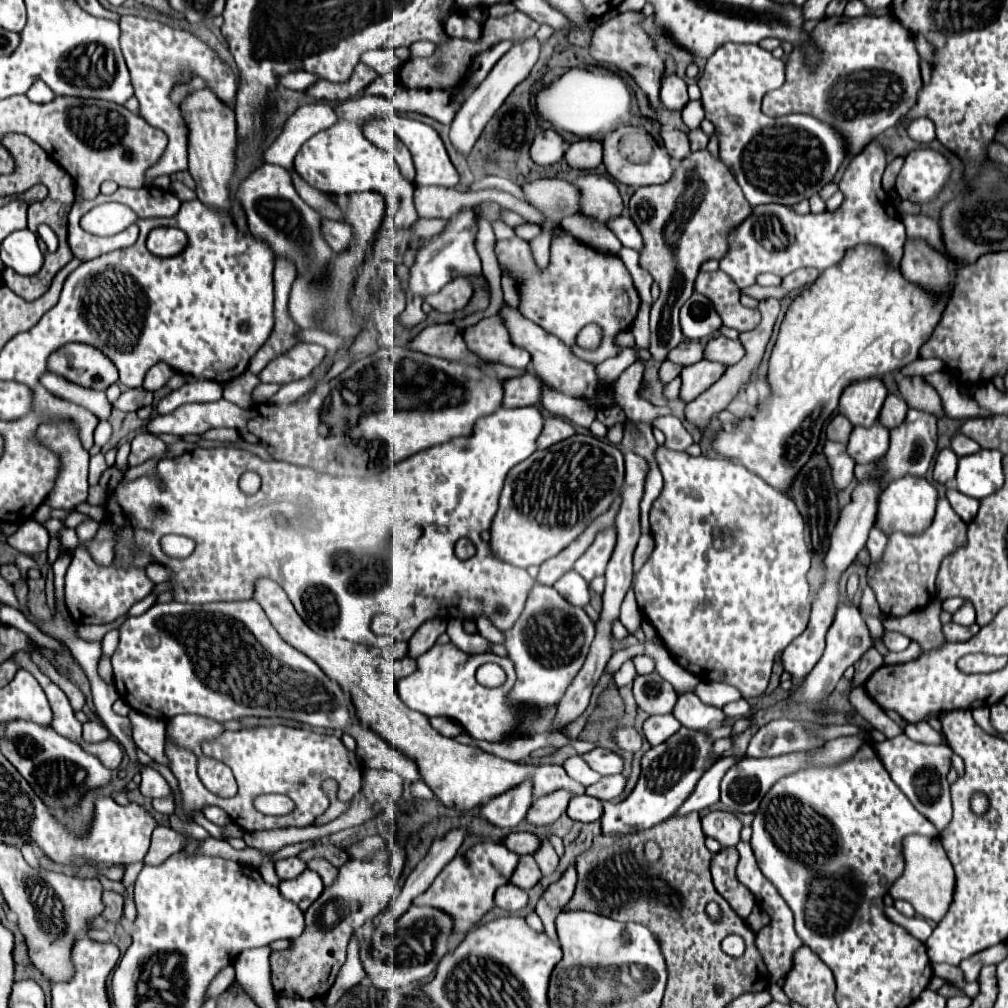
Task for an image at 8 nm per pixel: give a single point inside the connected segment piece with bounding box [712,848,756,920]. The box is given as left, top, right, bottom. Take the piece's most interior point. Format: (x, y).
(724, 864)

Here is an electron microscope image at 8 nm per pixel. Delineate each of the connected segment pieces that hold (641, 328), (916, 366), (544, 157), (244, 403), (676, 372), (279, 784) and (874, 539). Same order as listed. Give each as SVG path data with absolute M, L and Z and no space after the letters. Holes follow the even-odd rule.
M642 304L638 310L638 316L632 324L632 334L636 338L636 348L648 348L648 338L650 338L650 326L648 326L648 314L650 314L650 306Z
M918 358L914 360L912 364L908 364L902 374L908 376L908 374L920 374L920 376L928 376L932 372L940 372L944 370L944 362L940 358Z
M554 130L540 132L532 142L532 160L540 166L550 166L564 160L564 154L566 154L566 142Z
M246 370L238 378L234 378L228 388L224 388L224 398L234 402L234 404L238 404L240 408L250 408L254 404L252 390L258 384L260 384L260 378L256 374L252 374L250 370Z
M666 360L666 362L660 366L660 380L662 380L664 384L668 384L668 382L674 380L676 376L680 376L680 372L682 372L682 366L680 366L680 364L674 364L674 362Z
M260 726L238 732L228 730L224 738L216 742L204 742L204 756L216 758L232 768L238 782L238 794L234 798L220 798L204 788L196 774L194 754L188 754L186 750L166 750L166 756L170 758L172 772L178 778L184 810L188 816L192 816L192 810L202 810L204 806L214 804L226 810L232 822L246 832L312 826L314 820L322 816L330 806L330 798L322 790L322 784L328 778L338 782L336 796L342 802L352 800L352 796L362 788L362 764L356 760L355 753L348 750L336 736L322 736L302 728ZM260 794L286 794L296 802L296 810L288 816L266 816L254 808L254 798Z
M872 528L870 530L870 538L868 538L868 544L866 548L870 550L870 556L872 556L872 562L876 562L876 558L880 558L880 554L884 552L884 546L888 542L888 536L880 530L880 528Z

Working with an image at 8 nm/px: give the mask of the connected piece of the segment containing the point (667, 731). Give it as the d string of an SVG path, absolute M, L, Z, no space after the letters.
M650 716L644 722L644 736L648 740L648 744L658 746L662 742L666 742L672 734L676 734L676 730L680 730L680 722L674 716Z

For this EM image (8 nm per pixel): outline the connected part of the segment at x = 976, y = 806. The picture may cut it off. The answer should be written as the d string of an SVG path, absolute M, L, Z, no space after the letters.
M975 792L975 799L973 799L972 811L977 815L983 815L986 813L989 807L989 800L987 796L980 792Z

